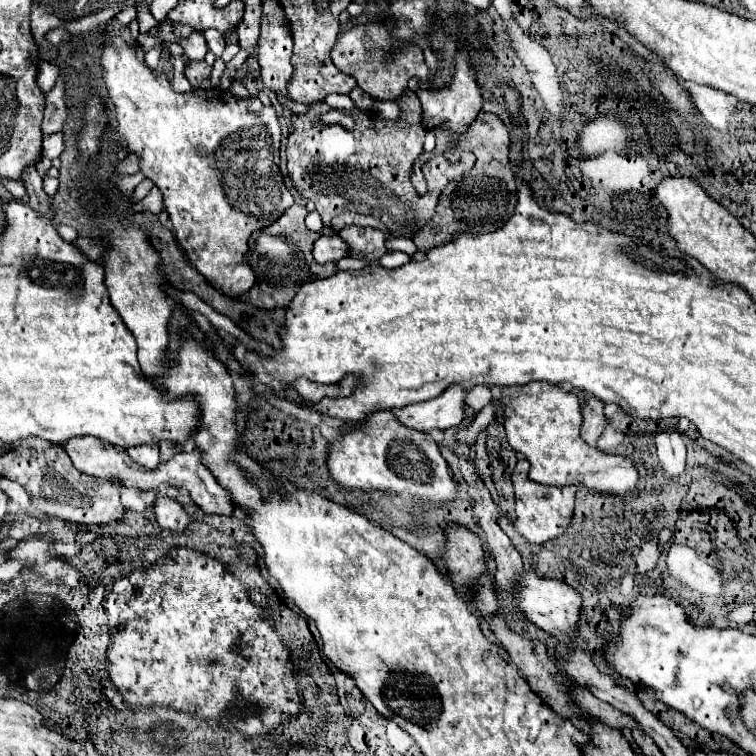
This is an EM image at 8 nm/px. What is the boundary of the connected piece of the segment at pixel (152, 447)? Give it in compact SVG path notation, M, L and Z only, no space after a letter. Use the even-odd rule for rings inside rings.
M158 443L136 445L136 447L130 447L130 449L126 449L126 451L128 451L128 455L130 455L136 463L140 463L140 465L144 465L144 467L148 467L148 469L154 469L154 467L160 463Z

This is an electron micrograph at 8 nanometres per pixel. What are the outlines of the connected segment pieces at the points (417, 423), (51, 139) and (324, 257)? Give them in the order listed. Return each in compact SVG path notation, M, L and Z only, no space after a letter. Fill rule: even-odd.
M448 385L444 393L430 401L402 407L398 411L398 421L420 431L458 427L466 419L466 395L468 393L460 385Z
M62 131L44 137L44 141L42 141L42 157L54 159L54 157L60 157L62 151L64 151L64 133Z
M320 235L320 239L314 243L314 259L318 263L328 263L328 261L340 261L342 257L348 257L348 245L342 241L342 237L330 237L330 235Z

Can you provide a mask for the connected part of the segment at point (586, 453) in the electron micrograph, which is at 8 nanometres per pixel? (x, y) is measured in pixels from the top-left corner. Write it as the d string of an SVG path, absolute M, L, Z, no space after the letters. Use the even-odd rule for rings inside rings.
M530 381L526 385L510 385L510 389L506 387L490 387L492 391L492 397L496 401L500 401L504 405L504 413L506 413L506 421L504 421L504 427L506 427L506 437L508 437L508 443L512 445L512 449L516 453L524 453L526 459L530 461L530 479L540 483L540 485L550 485L550 487L568 487L568 485L580 485L580 487L586 487L594 493L600 493L600 495L606 495L606 497L616 497L616 499L628 499L628 497L636 497L636 489L638 489L638 481L640 481L640 473L632 461L632 457L626 457L626 455L608 455L608 453L602 453L598 447L590 447L582 437L580 437L580 427L582 427L582 411L580 411L580 403L578 403L578 397L574 393L564 393L562 389L558 389L556 385L550 385L546 381Z

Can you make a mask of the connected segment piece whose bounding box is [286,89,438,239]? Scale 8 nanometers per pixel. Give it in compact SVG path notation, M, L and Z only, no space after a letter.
M406 89L396 103L402 109L400 121L396 123L386 121L376 113L366 113L360 109L350 111L350 117L356 123L352 129L356 149L348 157L334 157L334 161L328 161L328 155L324 157L324 151L318 151L318 133L322 129L320 115L328 113L328 105L324 101L314 103L308 113L292 117L294 131L288 135L286 147L288 175L298 193L316 203L316 211L320 213L324 225L330 225L336 215L348 209L380 219L390 231L390 237L412 239L416 231L420 231L426 221L434 217L438 195L418 195L410 181L412 165L423 152L426 134L420 123L422 109L418 95Z

